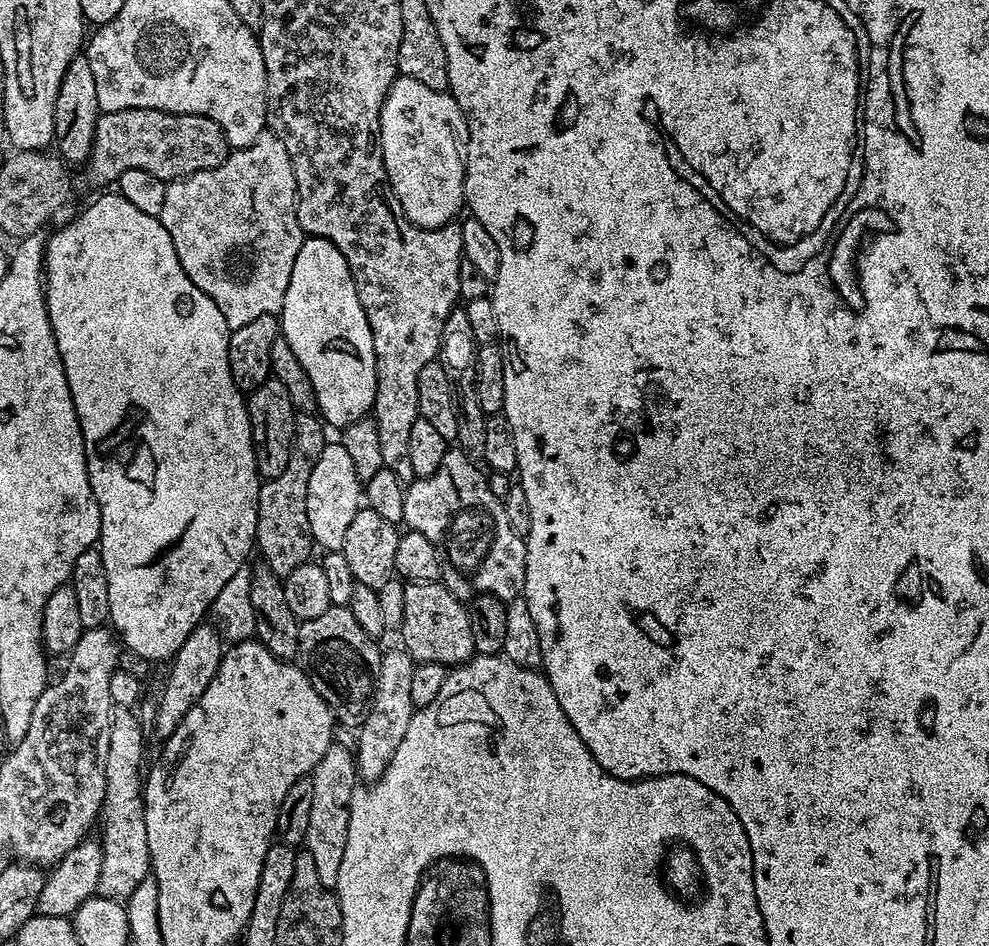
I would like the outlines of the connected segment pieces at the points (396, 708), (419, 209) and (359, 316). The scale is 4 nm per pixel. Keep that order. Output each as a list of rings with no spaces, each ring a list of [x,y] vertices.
[[[385,651],[381,655],[380,669],[376,675],[376,693],[372,695],[372,708],[358,729],[354,755],[356,771],[359,779],[364,782],[382,778],[390,758],[394,758],[394,750],[398,750],[402,738],[406,738],[406,726],[410,726],[414,711],[410,702],[410,678],[414,661],[407,651],[399,651]]]
[[[397,75],[380,106],[380,149],[392,192],[404,211],[404,217],[420,228],[442,228],[453,223],[465,207],[464,169],[468,151],[468,124],[451,92],[430,90],[414,78]]]
[[[317,236],[304,239],[302,250],[298,250],[298,258],[294,258],[294,270],[290,270],[290,286],[286,286],[286,298],[278,319],[282,338],[290,342],[294,358],[298,358],[298,362],[302,362],[302,370],[310,374],[316,407],[323,423],[343,430],[348,424],[369,415],[376,402],[376,359],[370,322],[366,322],[362,302],[358,302],[358,290],[354,286],[350,266],[346,266],[346,258],[342,258],[342,250],[338,250],[334,242]]]

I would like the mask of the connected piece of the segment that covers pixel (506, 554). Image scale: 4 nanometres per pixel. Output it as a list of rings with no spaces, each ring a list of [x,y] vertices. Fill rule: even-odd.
[[[449,447],[446,458],[442,458],[442,466],[438,466],[434,474],[415,479],[405,487],[403,523],[408,524],[411,531],[426,534],[426,538],[434,542],[441,555],[440,580],[459,600],[468,602],[482,595],[497,596],[507,602],[523,593],[528,549],[525,537],[514,534],[514,526],[510,526],[510,518],[506,518],[503,500],[490,490],[485,469],[473,457],[461,452],[459,447]]]

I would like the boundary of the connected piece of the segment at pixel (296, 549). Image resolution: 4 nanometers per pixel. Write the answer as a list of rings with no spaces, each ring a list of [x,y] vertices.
[[[297,415],[294,442],[290,450],[290,462],[286,462],[286,470],[282,470],[282,474],[278,474],[278,478],[264,480],[260,485],[255,547],[258,552],[264,555],[261,556],[263,563],[268,564],[270,570],[274,570],[274,574],[278,574],[282,578],[294,570],[298,570],[298,566],[309,563],[311,556],[308,555],[311,554],[312,548],[314,549],[314,541],[310,534],[310,522],[306,518],[306,486],[310,483],[310,470],[314,470],[314,465],[318,462],[326,443],[324,431],[326,428],[319,415]]]

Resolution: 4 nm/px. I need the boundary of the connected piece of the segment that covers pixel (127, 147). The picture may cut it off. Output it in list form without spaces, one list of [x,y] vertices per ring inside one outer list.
[[[127,108],[113,112],[101,112],[98,126],[94,130],[94,146],[92,154],[86,161],[86,168],[92,171],[92,176],[100,184],[111,185],[126,170],[146,170],[146,174],[154,174],[154,178],[171,182],[182,176],[189,176],[202,170],[210,170],[221,164],[228,157],[230,149],[224,131],[205,116],[194,114],[174,114],[149,108]]]

